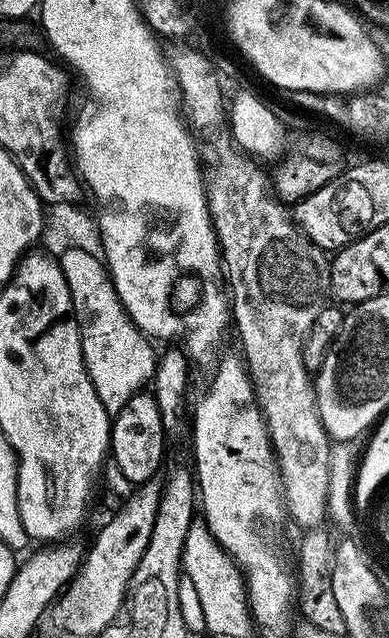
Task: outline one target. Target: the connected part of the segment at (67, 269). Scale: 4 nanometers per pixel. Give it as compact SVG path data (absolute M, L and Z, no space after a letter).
M67 247L58 254L58 261L62 268L62 276L66 276L66 288L70 288L72 314L79 322L81 348L88 374L98 392L98 400L102 400L109 415L115 416L132 395L141 393L153 381L158 359L157 351L152 351L153 343L130 320L124 305L118 300L116 289L112 287L112 280L108 277L103 261L95 253L83 248Z

